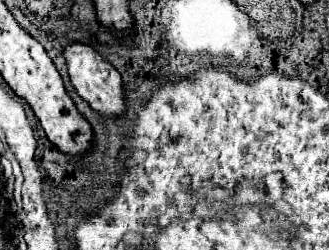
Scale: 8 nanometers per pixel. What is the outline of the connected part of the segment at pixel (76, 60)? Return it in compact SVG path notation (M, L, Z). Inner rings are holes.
M70 43L70 45L64 47L62 55L66 59L70 81L76 89L76 93L84 101L88 101L92 109L100 111L106 117L124 113L124 93L122 93L120 73L98 51L94 51L90 45L84 45L84 43Z

